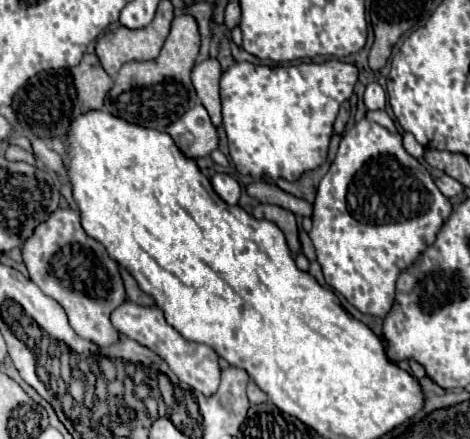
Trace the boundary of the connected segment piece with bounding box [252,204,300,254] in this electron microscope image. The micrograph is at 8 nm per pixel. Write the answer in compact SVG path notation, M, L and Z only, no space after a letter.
M258 204L252 211L252 215L257 219L266 219L274 222L286 236L286 242L290 246L292 254L300 252L300 240L298 240L298 224L296 216L290 210L284 210L280 206L272 204Z

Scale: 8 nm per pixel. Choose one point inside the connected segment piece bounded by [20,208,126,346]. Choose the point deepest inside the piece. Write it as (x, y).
(63, 261)

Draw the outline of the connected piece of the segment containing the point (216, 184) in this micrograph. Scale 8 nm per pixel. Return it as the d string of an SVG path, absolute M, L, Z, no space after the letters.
M216 174L212 178L212 188L216 190L216 194L230 206L238 204L238 198L240 198L240 184L228 176L228 174Z

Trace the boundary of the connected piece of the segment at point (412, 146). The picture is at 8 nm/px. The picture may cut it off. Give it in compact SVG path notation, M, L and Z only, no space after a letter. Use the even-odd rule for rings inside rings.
M404 132L402 134L403 146L405 150L415 158L422 158L425 152L425 148L420 145L412 133Z

